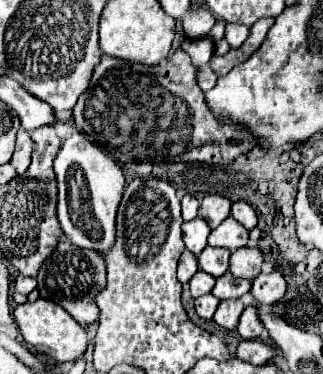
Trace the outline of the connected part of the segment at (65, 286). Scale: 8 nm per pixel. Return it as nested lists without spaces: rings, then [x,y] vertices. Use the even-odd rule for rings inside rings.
[[[60,242],[56,250],[44,260],[38,272],[40,296],[58,302],[82,326],[88,326],[90,322],[98,320],[98,306],[94,298],[100,290],[104,290],[104,286],[106,286],[104,258],[100,254],[94,254],[94,250],[78,250],[78,246],[70,242]]]

